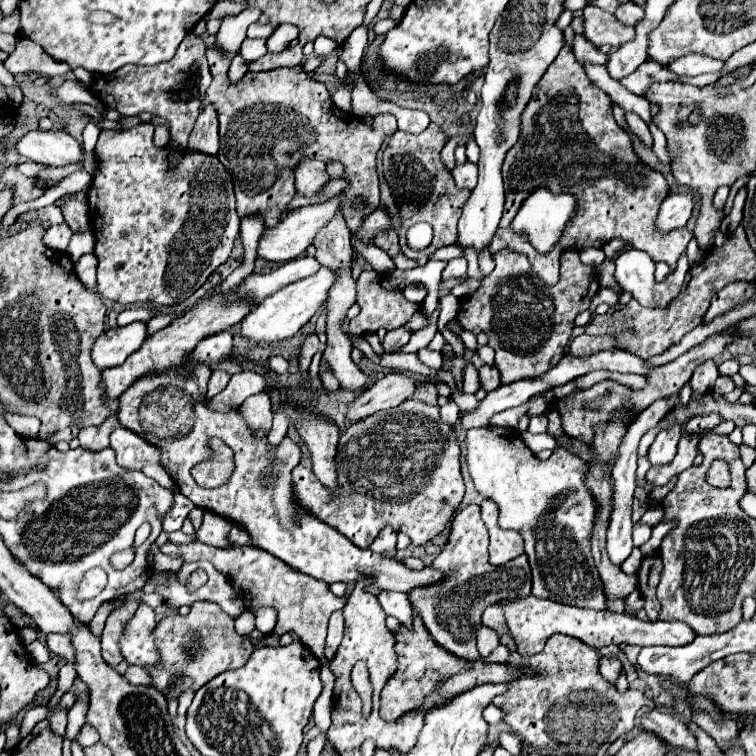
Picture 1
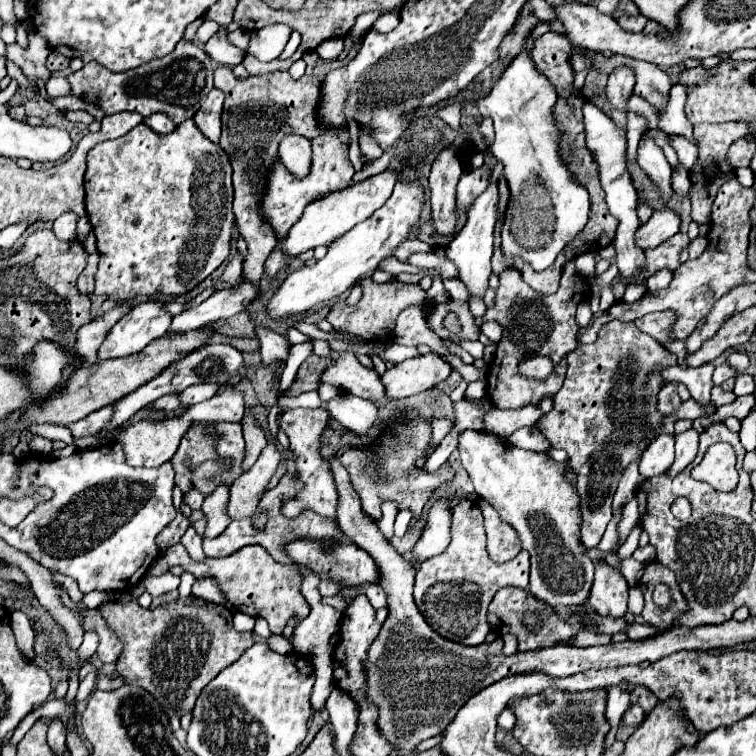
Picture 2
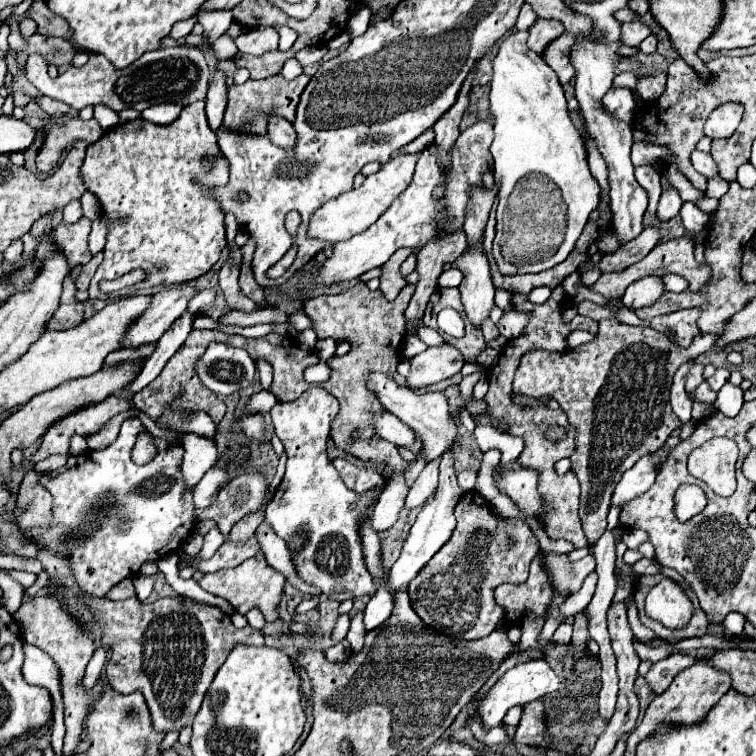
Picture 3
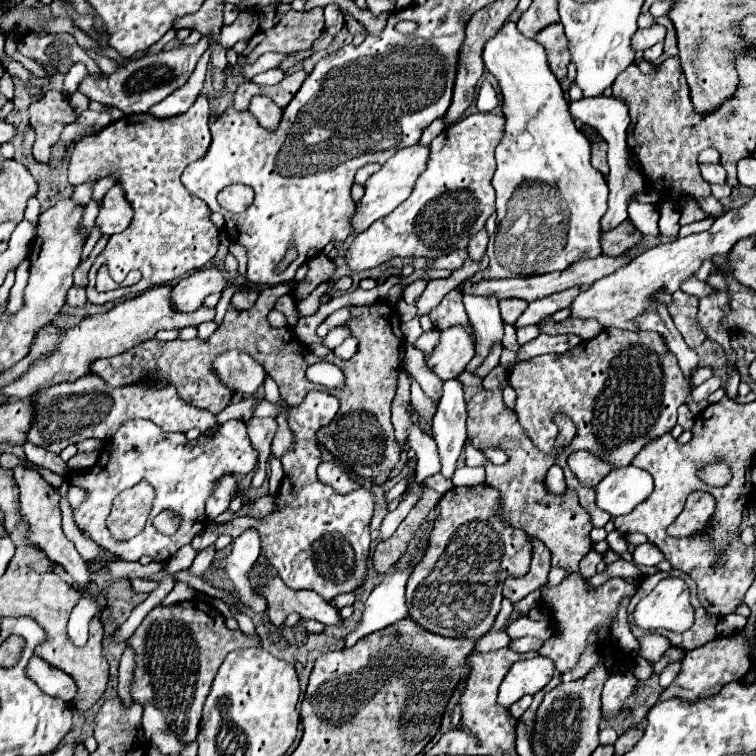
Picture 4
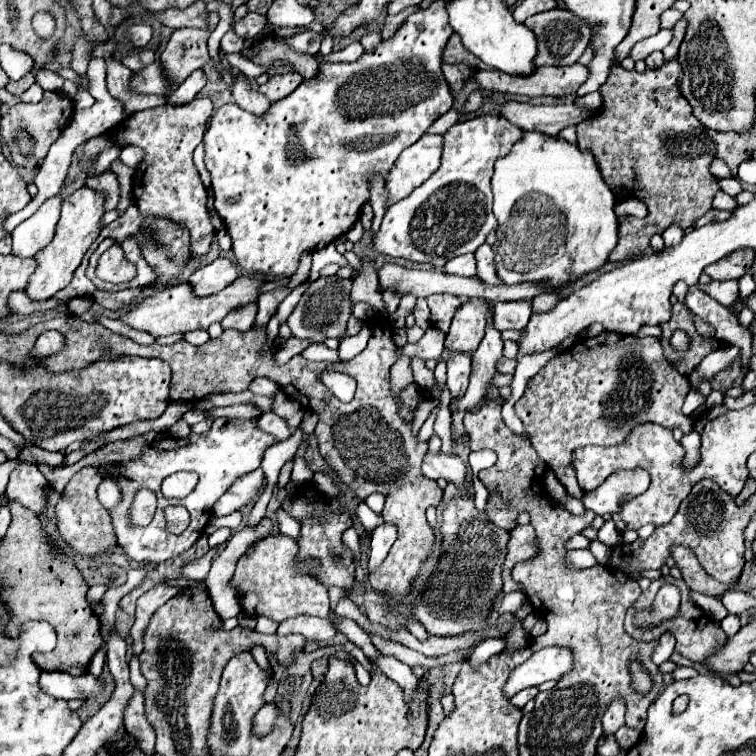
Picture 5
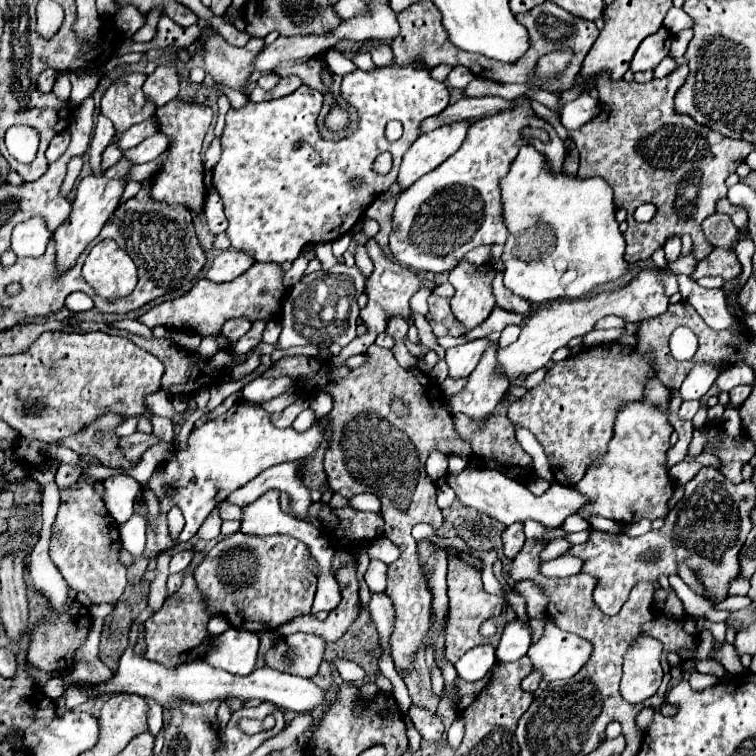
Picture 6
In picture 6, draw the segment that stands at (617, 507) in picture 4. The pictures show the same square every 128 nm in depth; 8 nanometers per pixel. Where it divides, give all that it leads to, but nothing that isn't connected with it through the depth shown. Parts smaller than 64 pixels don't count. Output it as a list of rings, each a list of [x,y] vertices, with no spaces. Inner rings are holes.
[[[476,468],[476,470],[462,470],[458,476],[448,476],[446,480],[450,488],[456,492],[458,500],[494,520],[498,520],[504,526],[510,526],[514,522],[526,522],[526,520],[536,520],[548,528],[558,528],[566,516],[574,514],[580,504],[586,500],[580,498],[580,494],[568,486],[552,484],[542,496],[534,496],[522,482],[512,480],[510,476],[502,474],[500,470],[490,470],[490,468]]]

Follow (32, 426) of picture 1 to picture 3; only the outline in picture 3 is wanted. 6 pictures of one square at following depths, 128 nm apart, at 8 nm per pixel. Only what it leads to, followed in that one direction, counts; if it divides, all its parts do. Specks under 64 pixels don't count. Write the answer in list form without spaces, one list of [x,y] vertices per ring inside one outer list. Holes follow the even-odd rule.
[[[74,435],[72,437],[70,448],[69,448],[69,454],[73,456],[77,456],[80,454],[84,454],[84,452],[87,452],[89,450],[87,445],[87,440],[85,437],[80,435]]]

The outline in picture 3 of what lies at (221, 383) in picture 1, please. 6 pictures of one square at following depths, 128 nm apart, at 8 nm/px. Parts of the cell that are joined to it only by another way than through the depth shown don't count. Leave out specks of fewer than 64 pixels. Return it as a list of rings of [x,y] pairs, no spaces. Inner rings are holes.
[[[132,410],[128,416],[118,416],[116,420],[112,420],[112,424],[108,424],[108,428],[104,428],[104,432],[96,432],[96,436],[88,436],[88,448],[90,450],[104,450],[104,448],[108,448],[116,440],[120,424],[124,422],[124,418],[128,420],[128,418],[134,418],[134,416],[138,416],[136,410]]]

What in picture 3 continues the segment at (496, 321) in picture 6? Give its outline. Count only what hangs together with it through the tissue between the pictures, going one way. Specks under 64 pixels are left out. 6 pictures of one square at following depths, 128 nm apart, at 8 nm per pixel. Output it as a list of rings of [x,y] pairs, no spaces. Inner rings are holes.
[[[546,286],[538,287],[529,293],[529,300],[534,304],[543,304],[550,298],[552,289]],[[496,290],[496,306],[502,308],[504,312],[512,312],[514,310],[512,292],[508,292],[508,290]]]

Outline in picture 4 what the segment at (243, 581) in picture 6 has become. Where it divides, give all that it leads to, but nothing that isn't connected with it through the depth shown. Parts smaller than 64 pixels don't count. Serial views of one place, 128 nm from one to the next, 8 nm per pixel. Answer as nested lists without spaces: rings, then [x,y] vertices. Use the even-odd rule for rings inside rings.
[[[278,574],[262,578],[262,582],[256,586],[256,594],[266,598],[268,616],[276,626],[280,626],[290,614],[314,618],[326,626],[338,626],[344,622],[338,610],[320,594],[312,590],[292,590]]]

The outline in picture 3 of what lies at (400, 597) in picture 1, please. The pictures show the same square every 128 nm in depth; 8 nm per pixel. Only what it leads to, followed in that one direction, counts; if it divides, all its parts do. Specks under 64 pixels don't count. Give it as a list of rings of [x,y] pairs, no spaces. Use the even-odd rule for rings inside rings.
[[[320,386],[306,390],[294,402],[280,402],[270,410],[276,436],[282,440],[288,460],[286,474],[266,508],[264,522],[270,524],[274,534],[286,544],[290,538],[302,536],[302,550],[290,550],[296,574],[306,584],[320,588],[326,598],[344,602],[354,596],[372,596],[378,588],[364,562],[360,526],[372,518],[372,504],[378,500],[380,488],[358,494],[348,490],[340,476],[336,476],[326,456],[326,440],[338,410],[338,400]]]

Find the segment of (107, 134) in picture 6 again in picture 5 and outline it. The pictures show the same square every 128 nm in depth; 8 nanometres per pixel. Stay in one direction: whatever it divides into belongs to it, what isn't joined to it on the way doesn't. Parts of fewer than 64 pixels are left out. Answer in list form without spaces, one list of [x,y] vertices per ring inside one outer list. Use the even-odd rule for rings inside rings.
[[[106,170],[102,174],[92,174],[90,178],[86,178],[86,184],[90,188],[104,190],[104,194],[108,196],[106,210],[114,210],[118,206],[118,202],[120,202],[120,182],[118,182],[118,178],[114,176],[112,170]]]

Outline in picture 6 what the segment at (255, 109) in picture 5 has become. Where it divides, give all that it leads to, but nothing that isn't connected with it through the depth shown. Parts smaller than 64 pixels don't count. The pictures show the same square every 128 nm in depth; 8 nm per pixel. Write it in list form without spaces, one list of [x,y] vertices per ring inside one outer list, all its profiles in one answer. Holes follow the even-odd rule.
[[[204,28],[200,34],[204,50],[204,68],[216,84],[242,90],[252,72],[248,72],[248,60],[264,48],[264,39],[251,37],[246,46],[230,46],[214,28]]]

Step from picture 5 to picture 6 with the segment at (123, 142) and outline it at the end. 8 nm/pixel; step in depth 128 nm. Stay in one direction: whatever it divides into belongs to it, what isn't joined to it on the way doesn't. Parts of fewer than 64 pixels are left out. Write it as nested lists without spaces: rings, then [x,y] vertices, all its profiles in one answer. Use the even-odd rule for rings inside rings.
[[[172,100],[164,108],[158,108],[156,116],[160,122],[160,132],[170,136],[170,154],[164,166],[156,172],[156,178],[152,184],[152,196],[154,200],[164,200],[168,204],[184,204],[190,210],[200,210],[206,196],[206,186],[202,182],[204,168],[202,168],[200,148],[202,148],[206,130],[212,122],[212,110],[204,104]]]

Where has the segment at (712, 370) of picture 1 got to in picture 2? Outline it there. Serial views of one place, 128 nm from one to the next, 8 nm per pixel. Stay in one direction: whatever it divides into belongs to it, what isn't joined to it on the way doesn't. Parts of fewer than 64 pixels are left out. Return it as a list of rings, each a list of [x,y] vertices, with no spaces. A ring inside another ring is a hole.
[[[704,364],[704,366],[688,368],[688,370],[682,370],[680,366],[666,368],[666,370],[664,370],[664,380],[666,380],[666,382],[668,382],[668,380],[676,380],[676,382],[686,384],[688,390],[690,390],[690,394],[692,394],[692,398],[706,410],[710,411],[706,416],[712,416],[716,412],[715,409],[712,409],[710,398],[710,390],[712,390],[712,386],[714,386],[712,381],[714,366],[712,366],[712,364]]]

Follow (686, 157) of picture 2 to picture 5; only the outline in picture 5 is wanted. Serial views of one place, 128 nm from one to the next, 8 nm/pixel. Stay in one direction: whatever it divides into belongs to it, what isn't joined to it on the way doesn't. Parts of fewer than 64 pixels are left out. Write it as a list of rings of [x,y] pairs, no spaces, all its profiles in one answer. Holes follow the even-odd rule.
[[[720,178],[718,184],[720,184],[720,188],[722,188],[726,194],[730,194],[730,196],[738,196],[738,194],[742,192],[742,186],[740,186],[740,182],[738,182],[736,178]]]

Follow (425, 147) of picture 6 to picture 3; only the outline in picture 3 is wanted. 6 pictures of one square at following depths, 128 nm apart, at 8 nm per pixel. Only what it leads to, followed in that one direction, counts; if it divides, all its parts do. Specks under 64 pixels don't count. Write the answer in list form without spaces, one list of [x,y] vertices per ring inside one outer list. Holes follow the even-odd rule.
[[[396,154],[396,156],[392,156],[392,160],[386,162],[376,174],[366,176],[366,180],[360,188],[354,188],[354,190],[338,196],[336,200],[324,204],[324,208],[318,208],[310,220],[308,236],[324,238],[330,244],[336,244],[340,240],[348,240],[354,234],[364,232],[408,188],[408,184],[412,182],[412,176],[414,176],[416,162],[418,162],[418,154]]]

